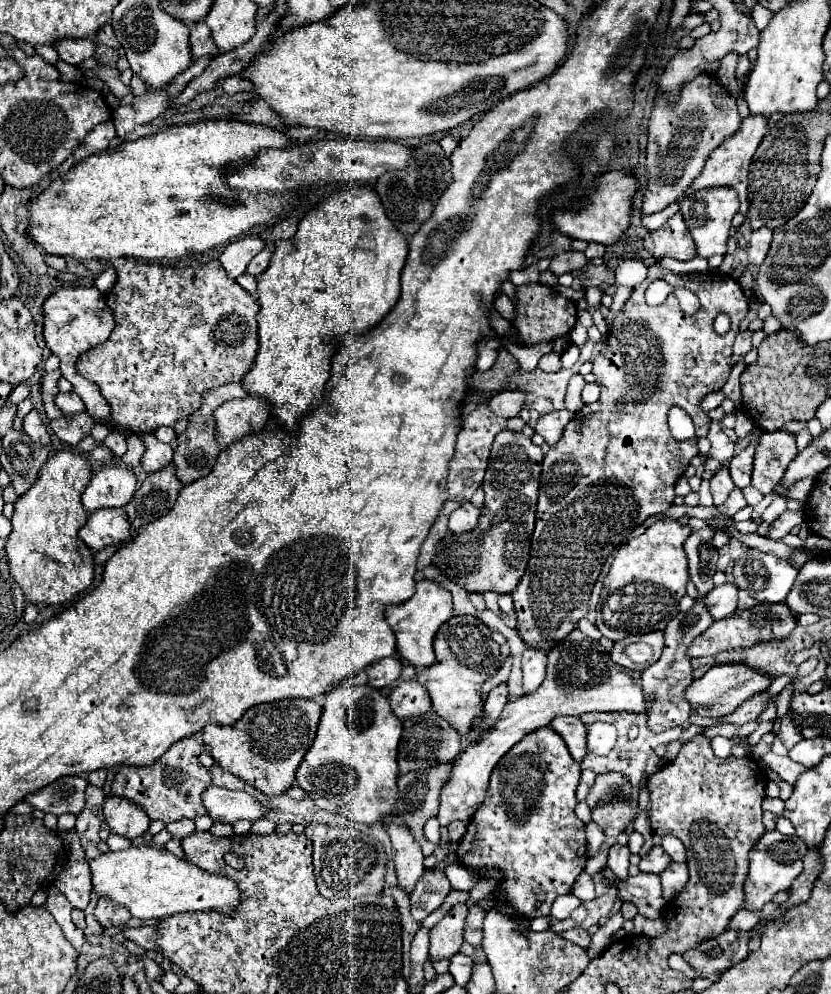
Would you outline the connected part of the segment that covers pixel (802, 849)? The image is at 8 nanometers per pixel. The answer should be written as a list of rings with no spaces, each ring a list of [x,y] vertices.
[[[778,831],[772,833],[764,833],[756,845],[750,851],[750,869],[748,869],[748,877],[744,883],[744,909],[750,911],[762,911],[762,907],[772,901],[772,897],[780,891],[788,891],[794,877],[798,877],[798,873],[802,871],[802,861],[806,855],[808,847],[804,845],[804,841],[800,837],[786,837]]]

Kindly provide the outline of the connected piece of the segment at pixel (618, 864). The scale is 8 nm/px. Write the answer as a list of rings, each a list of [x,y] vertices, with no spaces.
[[[614,845],[608,851],[608,869],[616,875],[614,879],[614,887],[618,887],[620,881],[624,881],[628,877],[628,859],[630,859],[630,849],[622,847],[622,845]]]

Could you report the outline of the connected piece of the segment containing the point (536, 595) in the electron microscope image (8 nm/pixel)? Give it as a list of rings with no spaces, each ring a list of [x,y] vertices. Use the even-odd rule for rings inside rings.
[[[652,265],[652,267],[648,267],[648,277],[646,277],[640,285],[634,287],[634,291],[632,291],[630,299],[626,301],[624,309],[622,309],[622,311],[616,315],[616,319],[614,319],[610,337],[608,337],[606,345],[602,347],[602,353],[600,353],[600,355],[596,357],[596,361],[594,361],[592,373],[596,375],[596,383],[598,383],[600,389],[602,389],[600,399],[598,399],[596,403],[584,405],[584,407],[574,415],[574,419],[566,425],[562,439],[560,439],[556,445],[550,447],[548,455],[546,455],[544,461],[542,461],[540,497],[538,497],[536,529],[534,529],[534,535],[532,535],[530,561],[528,561],[528,567],[526,567],[526,573],[524,573],[522,581],[518,583],[518,589],[514,589],[514,593],[512,593],[514,607],[516,607],[516,619],[518,619],[518,627],[516,627],[516,629],[518,629],[520,637],[524,639],[524,643],[528,643],[528,645],[538,645],[538,649],[550,649],[550,645],[554,645],[554,643],[560,641],[560,637],[566,637],[566,635],[576,627],[576,623],[578,623],[582,617],[586,617],[588,599],[590,599],[592,587],[594,587],[594,583],[596,583],[596,579],[598,579],[598,575],[600,575],[600,569],[602,569],[604,561],[608,559],[608,555],[610,555],[612,549],[614,549],[614,543],[612,543],[612,541],[624,541],[624,539],[626,539],[638,525],[642,525],[648,517],[652,517],[652,515],[662,515],[662,513],[666,513],[666,511],[670,509],[670,505],[672,505],[672,501],[674,501],[674,497],[676,497],[676,495],[674,495],[674,485],[676,485],[678,477],[682,477],[682,473],[686,471],[686,468],[690,464],[690,459],[698,453],[696,441],[698,441],[700,437],[706,437],[708,427],[710,427],[708,415],[706,415],[704,411],[700,411],[700,401],[702,401],[704,395],[708,395],[708,393],[712,393],[712,391],[718,391],[718,389],[726,383],[726,379],[728,379],[728,375],[730,375],[730,367],[732,367],[732,343],[734,343],[734,339],[736,339],[736,335],[738,335],[738,325],[740,325],[740,321],[746,317],[746,313],[748,313],[746,297],[744,297],[744,293],[742,293],[738,281],[734,281],[734,279],[728,277],[728,275],[714,275],[714,273],[676,275],[676,273],[672,273],[672,271],[664,271],[664,269],[656,267],[656,265]],[[656,279],[664,279],[664,281],[668,281],[672,287],[688,287],[690,291],[694,291],[696,297],[700,299],[700,309],[698,309],[694,315],[686,315],[686,313],[680,309],[680,303],[678,303],[678,299],[676,299],[674,295],[668,295],[668,299],[666,299],[662,305],[650,307],[650,305],[644,301],[644,291],[646,291],[646,287],[648,287],[652,281],[656,281]],[[718,313],[726,313],[726,315],[730,315],[730,319],[732,319],[732,329],[730,329],[730,333],[726,333],[726,335],[722,335],[722,337],[716,335],[714,329],[712,329],[712,321],[716,319]],[[620,397],[626,399],[626,411],[624,411],[624,413],[616,413],[616,407],[614,407],[614,405],[616,405],[616,399],[620,399]],[[672,405],[682,407],[682,409],[692,417],[694,427],[696,427],[696,435],[694,435],[692,439],[676,441],[676,439],[670,435],[668,423],[666,423],[666,415],[668,415],[668,409],[670,409]]]

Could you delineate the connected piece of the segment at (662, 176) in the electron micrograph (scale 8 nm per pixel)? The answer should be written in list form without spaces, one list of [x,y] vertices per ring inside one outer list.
[[[702,73],[682,87],[678,107],[670,111],[664,101],[656,101],[648,123],[648,147],[645,149],[648,185],[642,213],[650,215],[674,203],[690,181],[702,173],[702,165],[724,139],[740,129],[736,99],[722,85],[710,85],[710,75]]]

